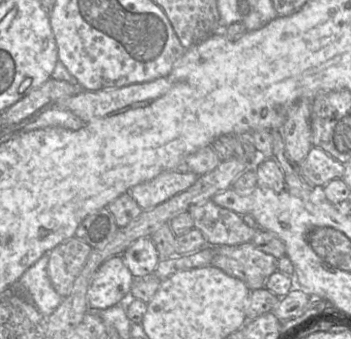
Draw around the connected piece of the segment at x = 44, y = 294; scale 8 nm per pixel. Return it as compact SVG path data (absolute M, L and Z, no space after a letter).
M50 251L29 267L19 279L20 285L26 290L26 298L38 311L48 317L62 302L61 297L53 288L47 272Z

